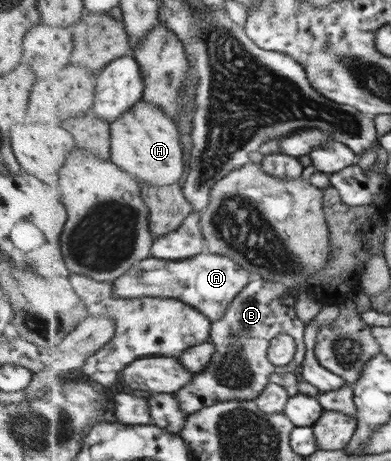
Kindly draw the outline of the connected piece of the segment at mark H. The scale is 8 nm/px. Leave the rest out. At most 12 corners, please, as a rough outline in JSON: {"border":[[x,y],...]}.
{"border":[[146,100],[111,122],[110,161],[143,184],[188,172],[177,123]]}

